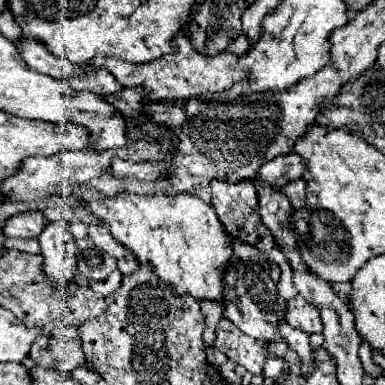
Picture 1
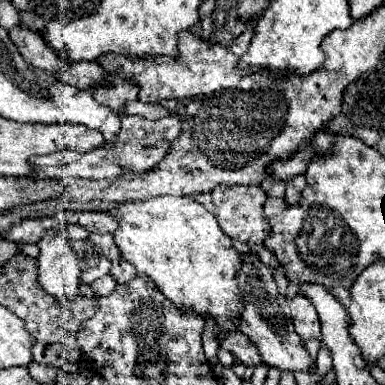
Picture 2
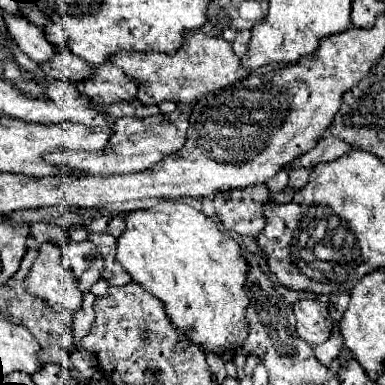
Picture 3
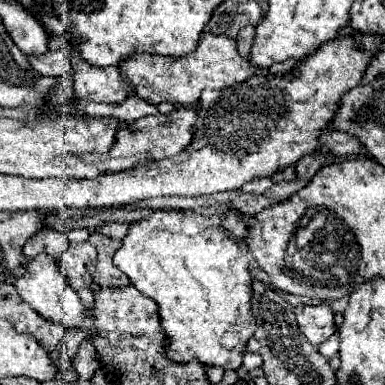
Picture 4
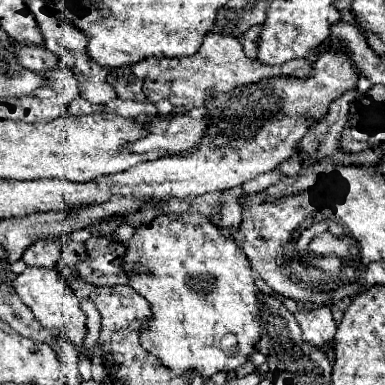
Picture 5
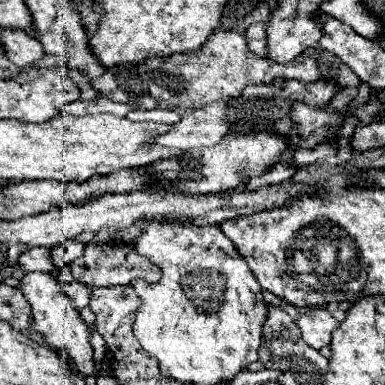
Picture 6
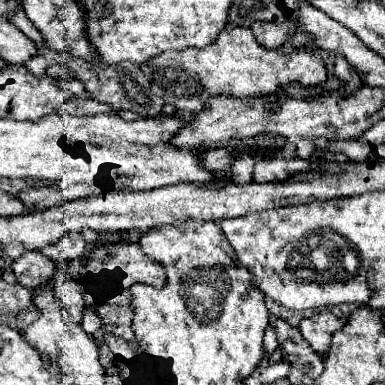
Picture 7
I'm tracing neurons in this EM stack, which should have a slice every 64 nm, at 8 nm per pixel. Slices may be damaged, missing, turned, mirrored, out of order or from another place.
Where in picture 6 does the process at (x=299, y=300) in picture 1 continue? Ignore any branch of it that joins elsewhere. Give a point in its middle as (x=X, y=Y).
(x=317, y=325)

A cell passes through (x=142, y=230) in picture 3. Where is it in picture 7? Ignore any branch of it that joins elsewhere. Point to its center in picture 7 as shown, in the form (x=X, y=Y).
(x=206, y=327)

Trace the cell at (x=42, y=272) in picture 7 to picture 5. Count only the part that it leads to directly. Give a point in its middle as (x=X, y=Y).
(x=46, y=254)

